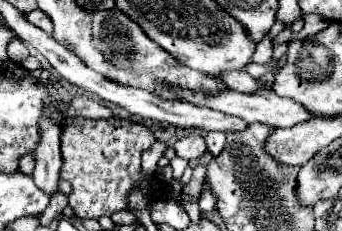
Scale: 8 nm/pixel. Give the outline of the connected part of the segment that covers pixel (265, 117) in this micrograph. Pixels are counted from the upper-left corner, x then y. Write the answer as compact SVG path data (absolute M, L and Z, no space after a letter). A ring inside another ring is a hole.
M174 89L178 95L182 95L186 101L194 103L194 105L200 105L200 107L210 107L210 109L216 109L216 111L222 111L226 115L234 115L234 117L240 117L244 119L246 123L262 123L262 125L270 125L272 129L284 129L284 127L292 127L296 123L302 123L302 121L310 121L314 119L314 113L306 113L306 109L302 109L302 105L298 105L296 101L290 101L286 97L278 97L274 91L258 91L258 93L238 93L238 91L220 91L216 93L214 97L212 95L204 95L204 93L198 93L198 91L180 91L180 89Z

